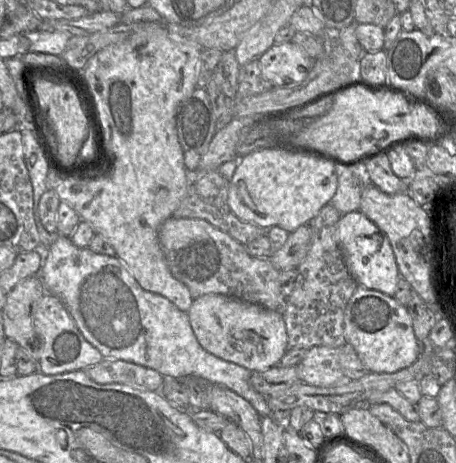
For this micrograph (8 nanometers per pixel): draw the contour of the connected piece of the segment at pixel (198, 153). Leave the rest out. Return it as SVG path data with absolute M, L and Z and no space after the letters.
M196 88L178 106L176 131L187 171L198 169L217 132L216 117L205 88Z

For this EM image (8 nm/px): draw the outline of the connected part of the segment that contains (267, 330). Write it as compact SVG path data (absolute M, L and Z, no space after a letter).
M206 294L193 300L187 314L197 341L207 352L251 372L278 365L288 350L281 311L221 294Z

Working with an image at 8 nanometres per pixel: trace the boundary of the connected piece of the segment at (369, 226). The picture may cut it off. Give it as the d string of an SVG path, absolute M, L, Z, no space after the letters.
M360 211L341 215L337 240L346 266L358 285L394 296L399 280L396 260L386 235Z

